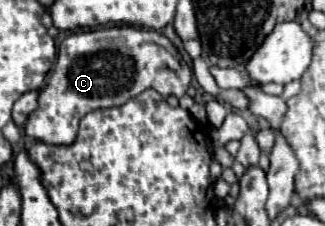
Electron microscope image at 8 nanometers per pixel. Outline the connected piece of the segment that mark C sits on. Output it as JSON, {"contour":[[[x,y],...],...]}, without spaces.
{"contour":[[[133,25],[79,31],[61,41],[57,61],[39,91],[37,109],[25,123],[25,133],[51,145],[69,145],[75,141],[79,121],[87,111],[121,107],[145,89],[155,89],[163,97],[183,97],[189,83],[191,67],[181,59],[173,43],[155,29],[151,29],[151,39],[149,29]]]}

